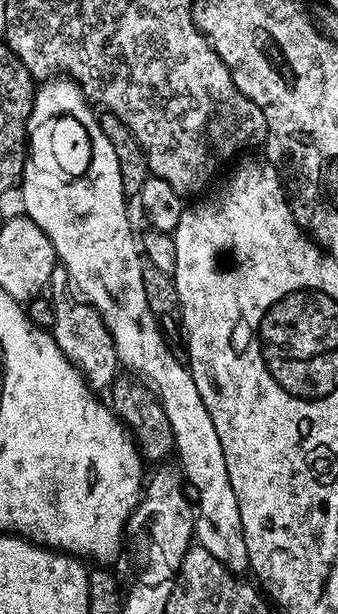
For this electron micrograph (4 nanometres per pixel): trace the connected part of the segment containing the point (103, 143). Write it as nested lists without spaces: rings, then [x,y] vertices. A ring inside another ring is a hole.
[[[52,78],[38,85],[35,93],[35,105],[31,107],[31,113],[27,119],[27,161],[23,167],[22,188],[22,211],[30,220],[37,222],[37,226],[41,226],[41,230],[47,235],[49,242],[53,242],[58,263],[68,272],[68,278],[73,285],[74,291],[79,291],[84,296],[82,299],[94,305],[96,311],[102,316],[104,323],[107,324],[107,328],[112,334],[118,363],[124,369],[127,367],[131,371],[128,373],[134,374],[140,381],[145,382],[147,387],[158,396],[161,406],[169,418],[169,426],[173,426],[173,438],[175,439],[175,452],[177,453],[178,464],[183,468],[186,483],[190,487],[191,484],[195,487],[195,494],[193,493],[193,496],[197,501],[197,515],[195,517],[194,539],[197,541],[198,547],[209,550],[209,554],[213,554],[213,558],[217,558],[217,562],[221,562],[229,571],[236,574],[243,574],[243,571],[246,573],[249,568],[249,557],[247,555],[246,536],[243,533],[241,510],[237,504],[237,494],[233,494],[229,470],[225,466],[225,454],[221,450],[221,438],[217,438],[217,426],[213,426],[213,418],[209,418],[209,410],[205,410],[205,402],[197,390],[197,382],[191,376],[190,367],[184,361],[182,364],[171,353],[171,348],[167,345],[170,344],[168,337],[164,336],[162,330],[159,329],[159,323],[153,314],[153,310],[149,310],[149,298],[145,298],[145,278],[143,277],[145,260],[144,257],[139,257],[141,244],[137,236],[135,240],[135,232],[131,229],[131,220],[127,217],[127,203],[129,203],[129,200],[123,190],[121,166],[117,166],[117,154],[113,151],[113,142],[109,142],[109,138],[105,138],[105,130],[99,124],[99,116],[96,109],[92,107],[87,97],[83,95],[83,89],[70,78]]]

